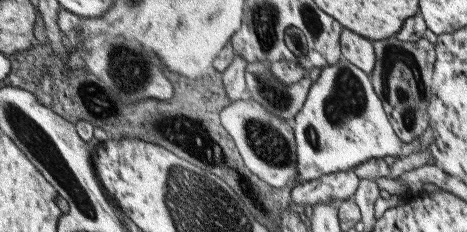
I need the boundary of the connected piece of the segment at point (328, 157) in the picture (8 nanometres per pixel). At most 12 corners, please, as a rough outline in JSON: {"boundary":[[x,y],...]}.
{"boundary":[[321,68],[290,122],[298,182],[416,149],[371,78]]}

